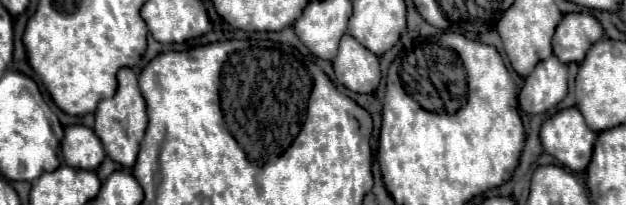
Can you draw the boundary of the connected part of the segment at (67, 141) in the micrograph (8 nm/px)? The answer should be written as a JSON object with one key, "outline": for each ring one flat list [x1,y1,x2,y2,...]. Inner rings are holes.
{"outline":[[85,125,65,127,65,139,61,143,61,151,65,163,77,169,95,171,105,159,101,141,97,139,95,131]]}

